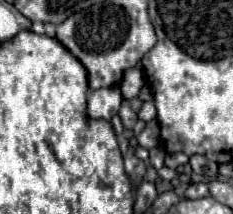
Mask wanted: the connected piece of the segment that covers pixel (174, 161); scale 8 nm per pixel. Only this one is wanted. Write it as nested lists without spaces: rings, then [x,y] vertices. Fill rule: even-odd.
[[[167,153],[164,164],[172,169],[177,169],[180,165],[184,165],[189,161],[189,157],[184,153]]]

